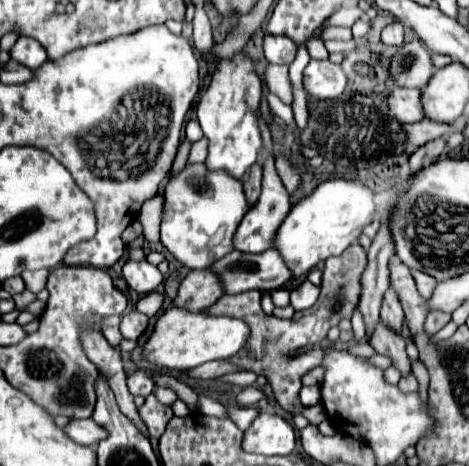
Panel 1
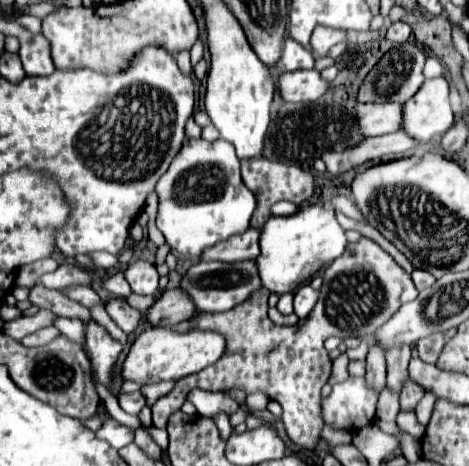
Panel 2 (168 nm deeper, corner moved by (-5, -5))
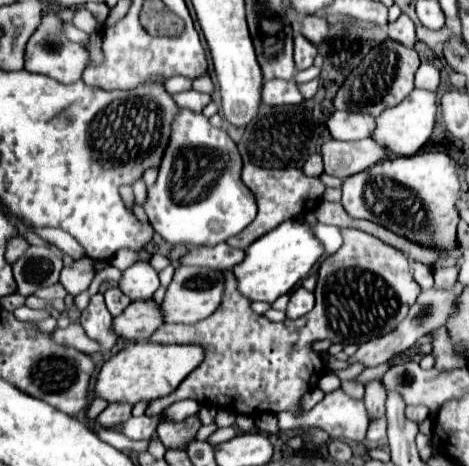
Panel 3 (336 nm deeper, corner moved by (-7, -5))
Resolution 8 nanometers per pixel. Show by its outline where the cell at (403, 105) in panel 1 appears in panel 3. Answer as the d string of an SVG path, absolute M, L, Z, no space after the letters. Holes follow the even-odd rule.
M334 112L328 118L328 132L334 140L362 140L374 130L374 118L362 112Z

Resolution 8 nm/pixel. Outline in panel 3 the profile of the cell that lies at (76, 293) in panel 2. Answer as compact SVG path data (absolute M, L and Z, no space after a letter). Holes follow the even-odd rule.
M86 256L80 260L74 260L72 266L64 266L60 274L62 286L72 296L78 296L80 292L84 292L90 286L92 278L94 278L94 262Z

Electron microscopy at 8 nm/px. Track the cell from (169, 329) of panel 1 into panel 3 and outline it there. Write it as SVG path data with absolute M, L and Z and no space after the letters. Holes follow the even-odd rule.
M136 342L114 354L108 362L102 364L98 376L94 394L98 398L104 398L108 404L114 402L152 402L156 398L168 396L172 390L178 388L178 384L204 360L204 350L200 346L180 346L180 344L148 344L148 342Z

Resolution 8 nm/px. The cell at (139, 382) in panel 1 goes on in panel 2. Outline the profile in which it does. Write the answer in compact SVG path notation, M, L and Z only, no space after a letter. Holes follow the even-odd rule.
M138 390L138 392L130 392L130 394L120 394L120 396L118 396L118 402L120 402L120 406L122 406L128 414L138 414L140 408L146 404L146 398L144 398L144 394Z

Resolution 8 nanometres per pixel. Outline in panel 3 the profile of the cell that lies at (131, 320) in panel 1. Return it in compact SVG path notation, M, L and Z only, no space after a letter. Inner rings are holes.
M118 288L106 290L106 292L104 292L104 296L106 296L108 312L110 312L112 316L118 316L118 314L120 314L128 304L130 304L130 298L128 298L122 290L118 290Z

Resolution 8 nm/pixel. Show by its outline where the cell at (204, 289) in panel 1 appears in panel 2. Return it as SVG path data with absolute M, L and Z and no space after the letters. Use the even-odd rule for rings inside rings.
M182 288L166 290L156 304L146 312L146 320L152 326L176 326L184 320L190 320L198 314L194 302L190 302L190 296Z

